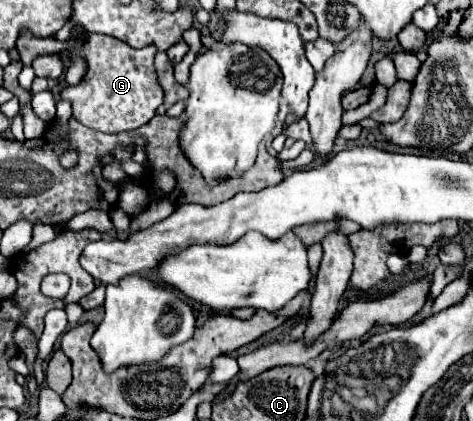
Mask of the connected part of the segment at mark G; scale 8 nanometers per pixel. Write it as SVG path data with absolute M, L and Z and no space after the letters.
M73 25L65 57L69 65L73 65L75 57L81 57L87 65L83 79L77 85L61 91L61 99L73 105L73 119L101 133L131 131L145 125L155 115L155 109L163 103L163 91L157 83L153 67L155 53L157 47L153 45L133 49L115 37L79 31L79 27Z

